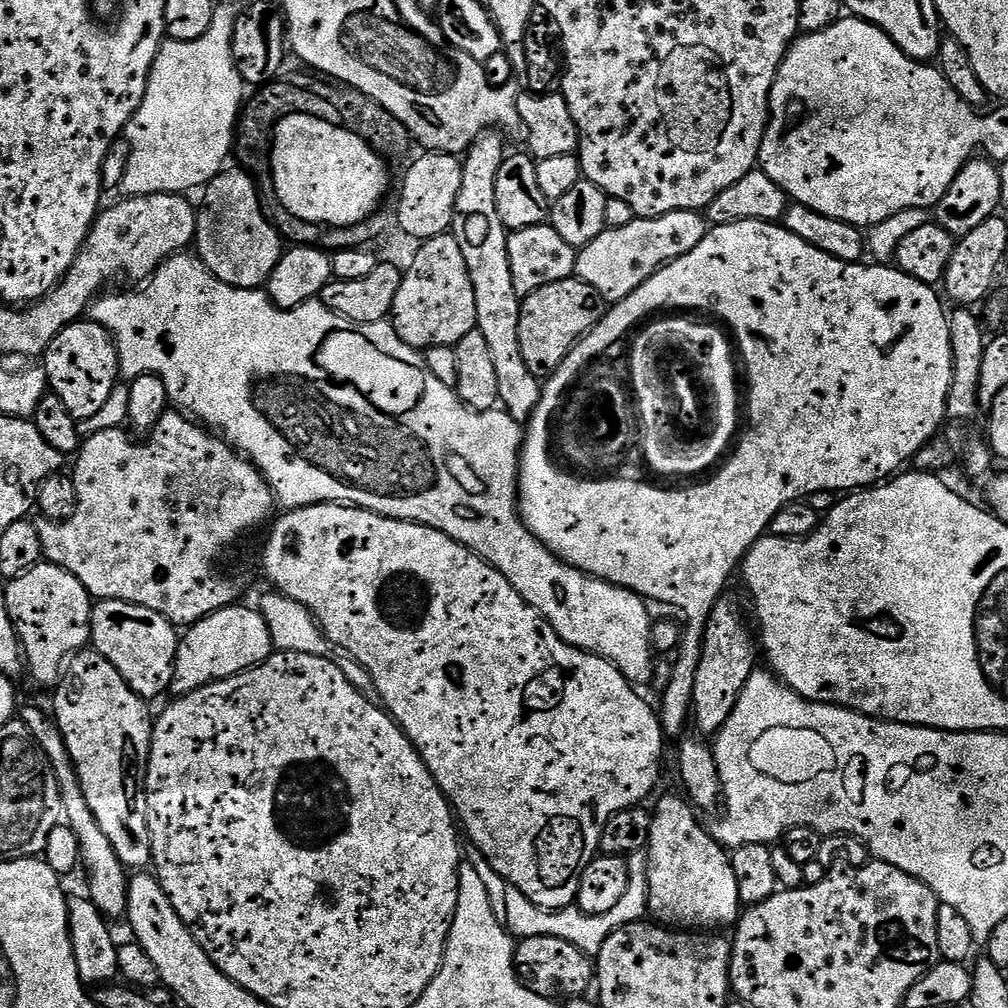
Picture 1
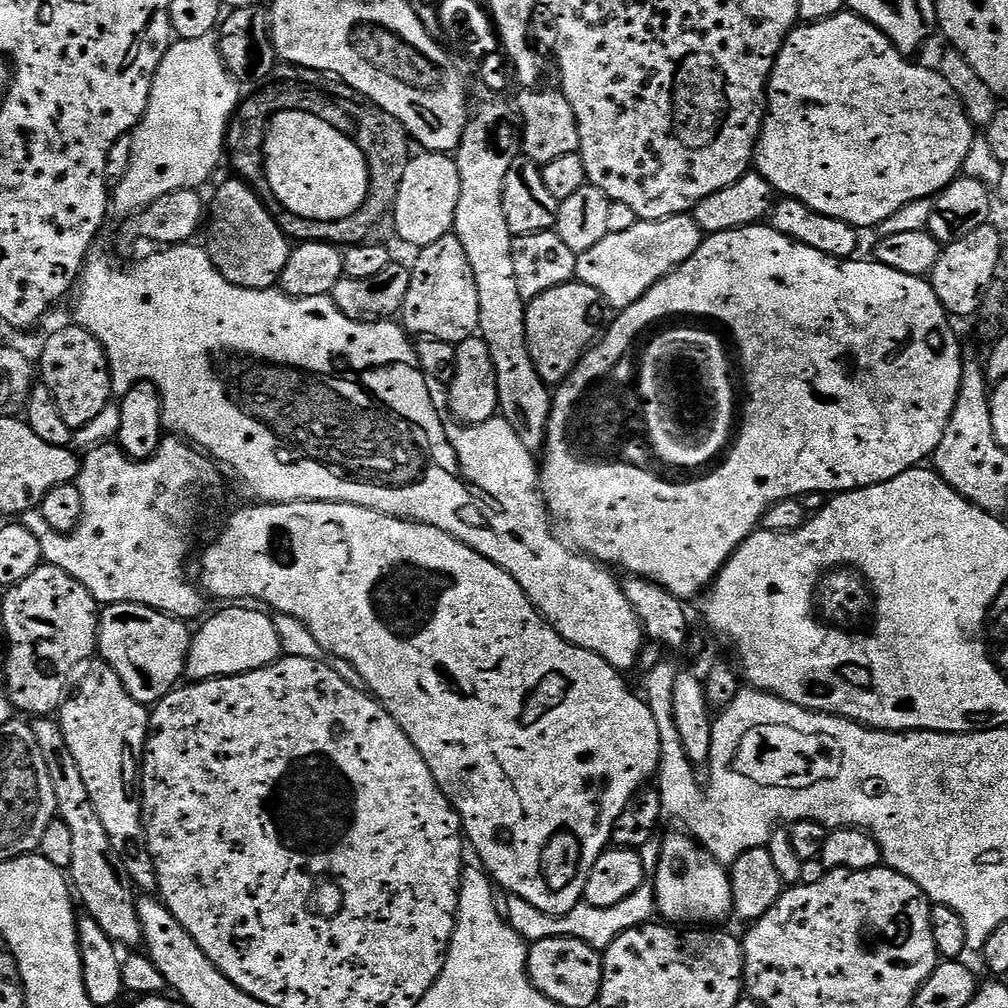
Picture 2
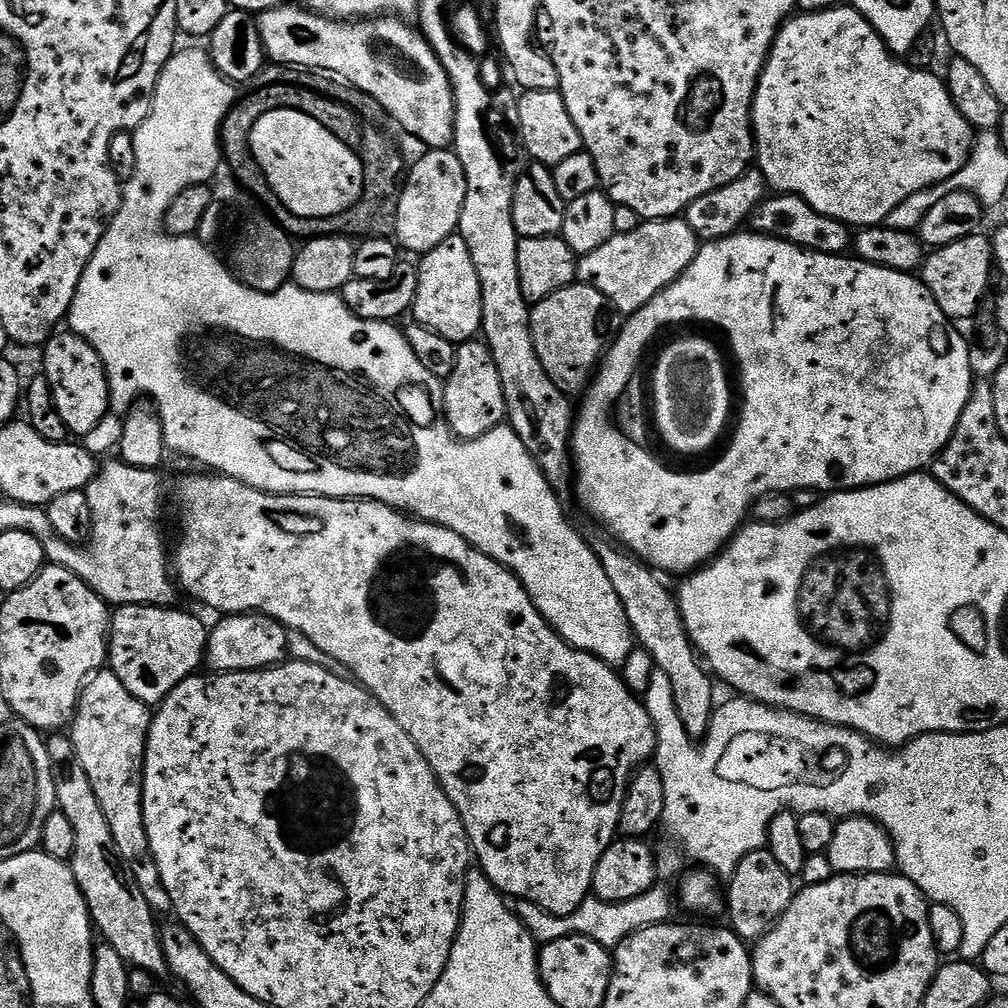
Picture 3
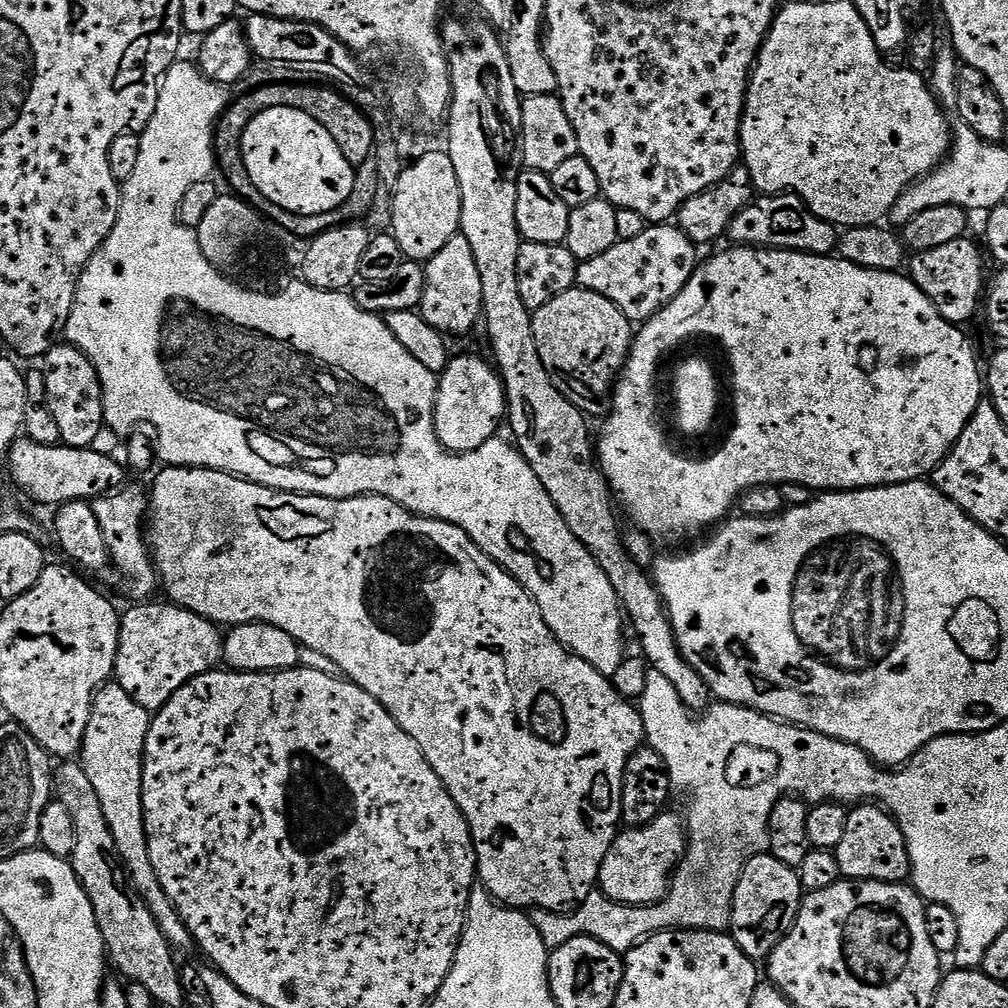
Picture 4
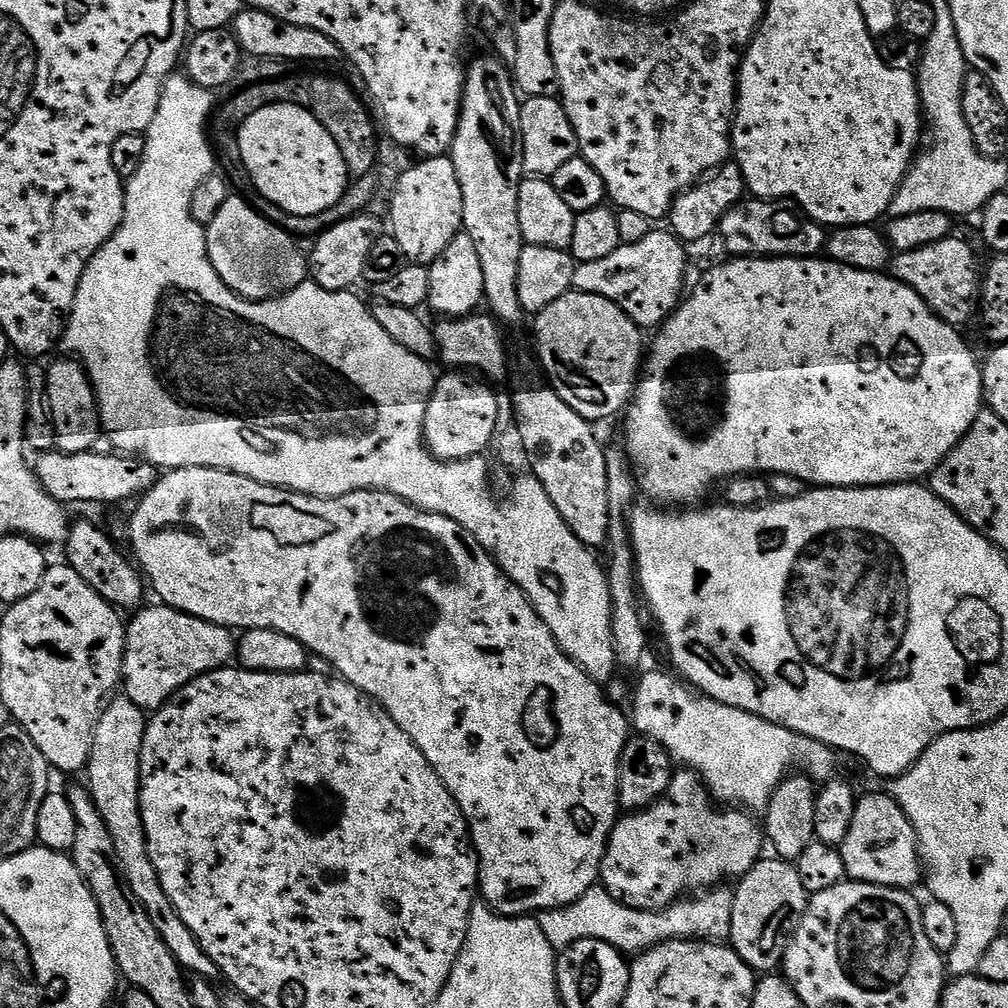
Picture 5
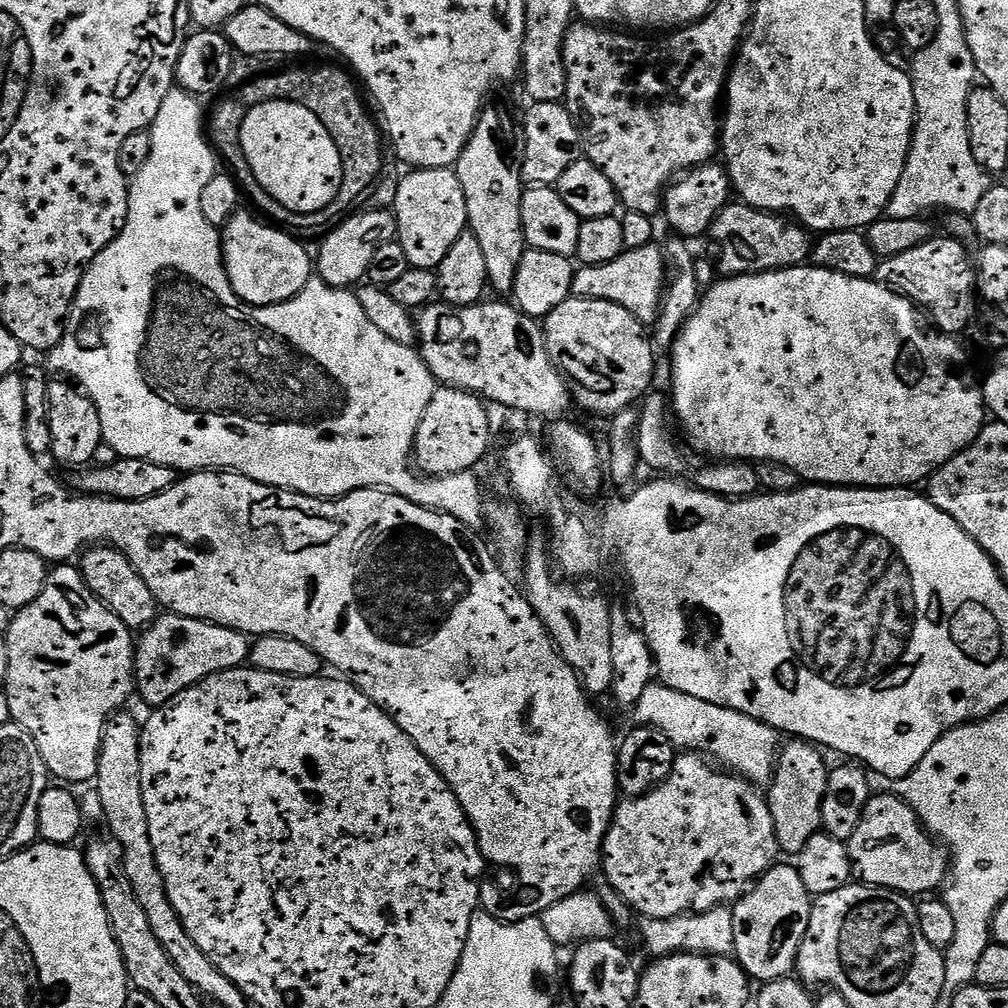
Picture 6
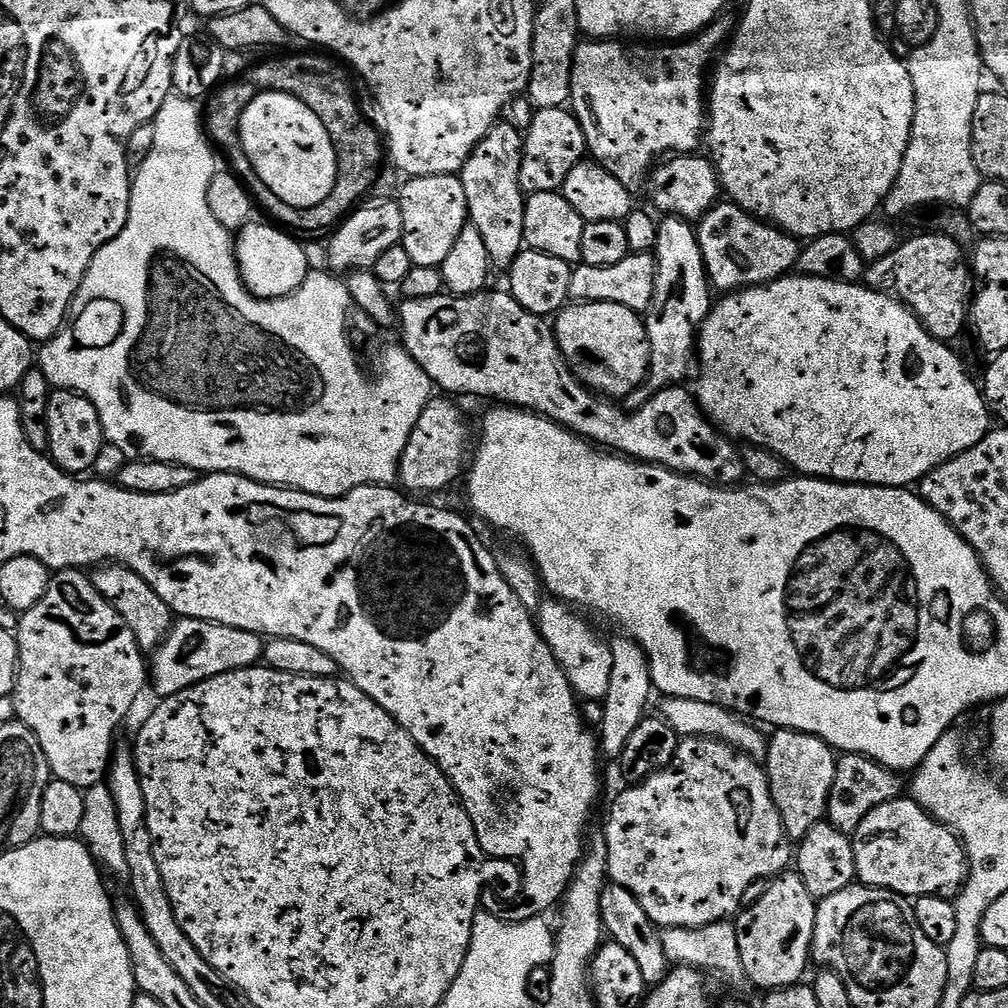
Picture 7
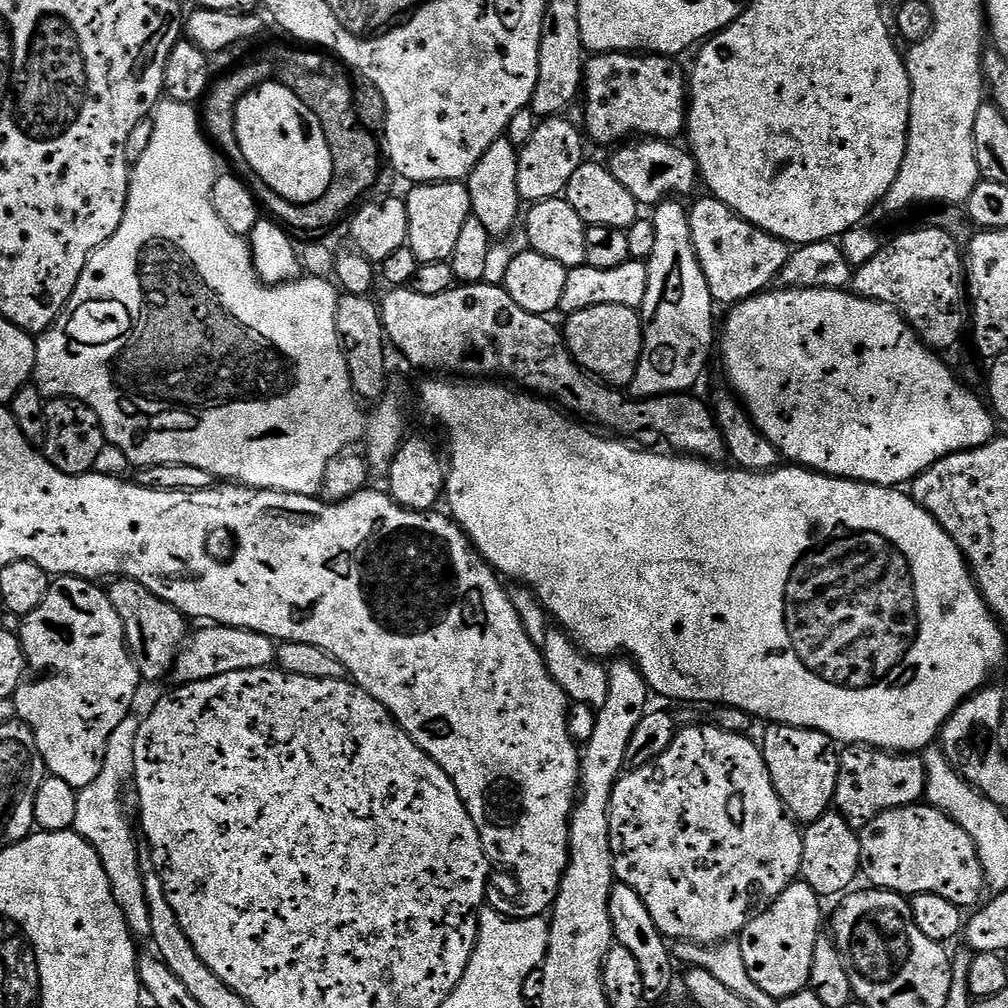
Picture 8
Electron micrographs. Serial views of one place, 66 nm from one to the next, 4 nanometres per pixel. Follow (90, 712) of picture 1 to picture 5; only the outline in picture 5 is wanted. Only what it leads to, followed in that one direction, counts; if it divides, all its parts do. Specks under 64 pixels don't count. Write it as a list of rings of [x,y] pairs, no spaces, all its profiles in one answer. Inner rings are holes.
[[[112,698],[105,703],[96,729],[92,735],[92,759],[86,769],[86,787],[96,799],[98,814],[102,814],[106,826],[110,830],[110,838],[114,838],[114,850],[120,859],[120,869],[130,882],[130,890],[134,890],[134,898],[142,902],[146,914],[150,914],[150,922],[154,922],[154,930],[158,930],[158,938],[166,942],[166,950],[174,954],[176,961],[185,973],[205,976],[206,979],[217,979],[220,967],[202,950],[198,938],[182,922],[178,910],[170,902],[166,890],[162,890],[162,882],[154,870],[154,862],[150,862],[146,830],[140,813],[140,755],[146,727],[146,712],[134,701],[127,698]]]

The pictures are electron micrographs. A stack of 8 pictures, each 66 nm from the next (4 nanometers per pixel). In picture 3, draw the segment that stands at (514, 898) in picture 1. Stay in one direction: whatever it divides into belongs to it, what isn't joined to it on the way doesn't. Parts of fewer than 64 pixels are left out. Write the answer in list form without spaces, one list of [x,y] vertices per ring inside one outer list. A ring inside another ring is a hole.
[[[653,886],[646,894],[642,894],[638,898],[623,900],[621,904],[606,904],[589,898],[582,902],[582,906],[578,906],[578,910],[574,910],[568,916],[551,916],[546,910],[542,910],[529,900],[519,901],[515,905],[514,911],[521,922],[528,927],[528,933],[541,945],[554,942],[563,936],[575,934],[589,936],[602,947],[614,950],[630,934],[642,930],[646,926],[665,923],[671,917],[668,915],[672,912],[672,900],[674,904],[673,893],[671,896],[666,889],[660,887]]]

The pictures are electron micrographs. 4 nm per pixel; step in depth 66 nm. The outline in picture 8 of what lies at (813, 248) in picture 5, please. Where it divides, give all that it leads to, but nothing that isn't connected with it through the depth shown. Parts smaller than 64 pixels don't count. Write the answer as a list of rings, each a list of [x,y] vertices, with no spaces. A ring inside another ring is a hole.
[[[708,194],[705,197],[688,208],[690,238],[694,242],[702,274],[706,274],[713,301],[717,305],[731,306],[765,291],[771,285],[768,283],[779,277],[782,266],[786,266],[790,248],[785,241],[743,220],[715,196]]]

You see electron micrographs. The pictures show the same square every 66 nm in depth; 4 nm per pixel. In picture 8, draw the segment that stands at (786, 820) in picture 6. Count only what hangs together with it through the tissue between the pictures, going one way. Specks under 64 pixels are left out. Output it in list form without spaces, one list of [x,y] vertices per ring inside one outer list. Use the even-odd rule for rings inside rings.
[[[769,723],[762,739],[762,751],[766,770],[770,770],[770,782],[778,790],[784,808],[797,825],[807,826],[818,822],[833,807],[838,786],[840,752],[826,734],[813,728],[799,728],[789,724]]]

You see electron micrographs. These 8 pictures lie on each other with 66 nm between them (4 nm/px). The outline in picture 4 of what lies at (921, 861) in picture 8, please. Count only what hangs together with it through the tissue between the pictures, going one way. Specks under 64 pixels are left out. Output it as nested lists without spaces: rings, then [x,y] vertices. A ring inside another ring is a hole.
[[[860,802],[849,811],[846,818],[846,831],[842,842],[835,851],[838,870],[845,880],[873,880],[898,884],[909,879],[912,867],[910,854],[906,850],[906,838],[898,822],[875,802]],[[856,808],[856,809],[855,809]]]

